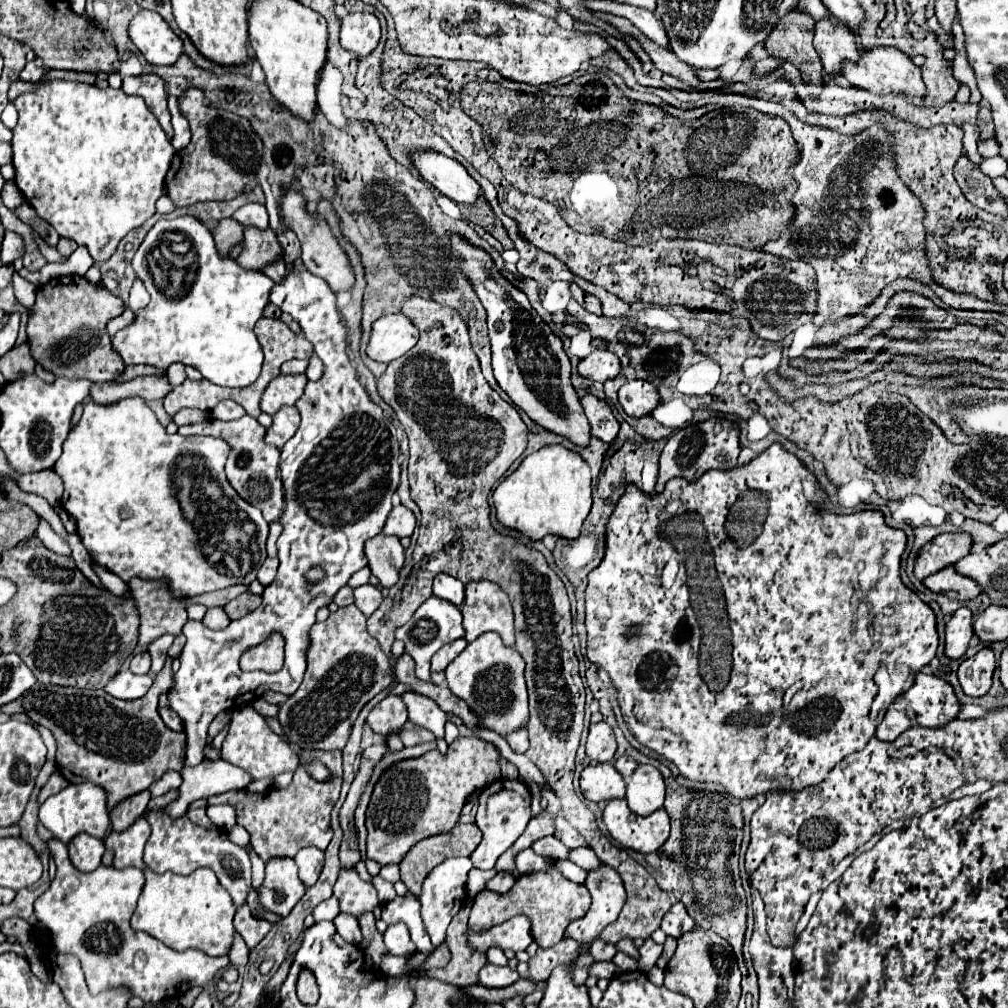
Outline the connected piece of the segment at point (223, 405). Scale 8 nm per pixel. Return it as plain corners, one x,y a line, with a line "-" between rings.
223,400
211,410
211,418
217,418
217,420
233,420
243,414
245,414
245,410
233,400

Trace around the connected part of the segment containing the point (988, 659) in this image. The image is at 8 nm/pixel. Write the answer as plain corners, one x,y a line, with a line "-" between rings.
983,648
975,656
963,660
959,666
959,684
963,692
971,698
985,696
991,688
993,670
995,670
995,656
991,648

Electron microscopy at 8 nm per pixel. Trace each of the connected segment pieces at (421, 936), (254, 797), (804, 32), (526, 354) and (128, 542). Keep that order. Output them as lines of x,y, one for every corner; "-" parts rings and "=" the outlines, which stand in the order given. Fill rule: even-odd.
407,896
407,898
395,898
387,904
383,904
383,910
381,910
381,920
383,922
405,922
409,926
409,933
411,940
417,944
419,952
429,952
433,946
431,946
431,940
429,940
429,934
425,929
423,920
421,917
421,904
417,898
413,896
=
303,750
303,754
323,754
323,762
335,762
335,778
329,782
315,782
305,766
299,766
295,770
295,776
291,780
291,784
287,788
275,788
269,786
267,790
263,790
261,794
255,792
247,792
247,790
233,790
229,794
237,794
233,806
237,810
237,822
251,834
251,846
257,852
257,856
261,860
269,860
269,858
293,858
301,848
305,846
315,846
319,850
325,850
333,830
331,830
331,810
339,798
339,790
341,790
341,750
=
789,12
775,26
773,34
765,42
765,50
775,58
783,58
795,64
803,82
823,84
823,66
813,48
813,32
813,18
807,18
807,14
=
453,236
451,242
461,270
473,284
489,316
487,324
493,352
493,376
499,388
535,424
567,438
575,446
589,446
591,426
585,418
579,396
571,386
571,362
563,350
561,340
545,322
541,322
527,296
499,274
485,250
471,246
461,236
=
127,398
127,400
107,404
107,406
87,402
83,406
83,416
81,416
79,424
73,428
73,432
69,434
69,438
63,444
63,454
55,462
53,472
57,476
61,476
63,486
65,486
61,506
71,516
75,516
77,534
81,536
81,542
87,548
87,552
91,554
95,564
117,574
123,582
129,582
133,576
143,578
143,580
165,580
175,598
193,598
193,596
199,596
205,592
223,590
233,584
249,586
255,580
255,576
253,576
253,572
243,577
221,574
203,556
199,540
197,540
197,532
195,532
193,524
185,518
185,514
181,512
181,506
173,494
171,472
175,468
177,456
203,456
205,458
205,468
221,484
223,494
227,498
231,498
237,506
241,502
247,518
257,526
257,546
261,552
259,564
265,560
263,544
269,534
269,524
265,522
259,508
237,498
237,492
229,486
229,482
225,478
225,470
223,470
227,454
229,454
229,444
221,438
213,438
213,436
185,438
179,434
169,436
165,432
165,428
157,422
155,414
145,406
145,402
141,398
131,398
131,400

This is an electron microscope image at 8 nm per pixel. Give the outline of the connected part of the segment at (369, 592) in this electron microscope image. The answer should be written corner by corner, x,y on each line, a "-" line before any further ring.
371,584
361,586
361,588
355,588
355,606
357,606
367,618
379,608
381,602
383,602
381,590
373,588

